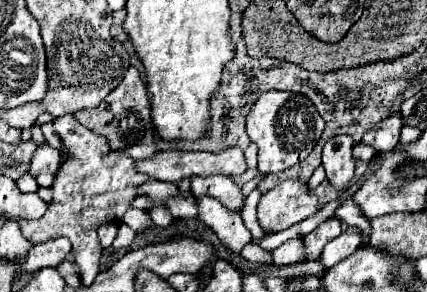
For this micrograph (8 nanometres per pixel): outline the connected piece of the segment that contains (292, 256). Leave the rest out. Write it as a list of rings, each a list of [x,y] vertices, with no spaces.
[[[290,239],[290,241],[282,243],[274,251],[270,251],[270,257],[272,257],[274,265],[290,265],[296,261],[304,261],[302,239]]]

